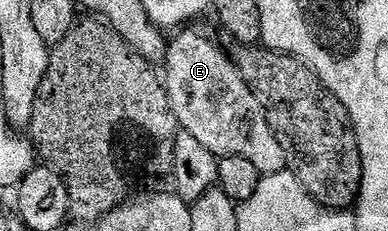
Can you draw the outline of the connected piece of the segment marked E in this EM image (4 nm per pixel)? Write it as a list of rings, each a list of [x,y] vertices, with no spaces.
[[[196,26],[185,27],[179,33],[181,36],[169,43],[166,53],[168,73],[165,71],[162,76],[164,87],[168,89],[170,106],[176,115],[177,125],[183,131],[194,134],[194,138],[198,138],[198,142],[202,142],[202,146],[206,146],[206,150],[210,150],[218,158],[222,156],[246,158],[259,170],[261,176],[285,171],[288,168],[286,154],[282,146],[278,146],[274,130],[270,130],[270,122],[266,118],[264,108],[258,102],[258,98],[254,98],[250,86],[246,86],[242,74],[237,70],[235,59],[229,53],[227,56],[206,33],[192,27]]]

